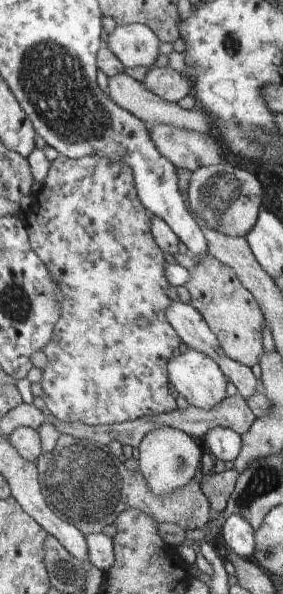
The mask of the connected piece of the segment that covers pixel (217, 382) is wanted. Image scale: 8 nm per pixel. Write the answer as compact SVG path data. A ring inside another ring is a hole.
M188 349L168 364L168 370L177 393L191 406L210 410L228 397L225 372L203 352Z

